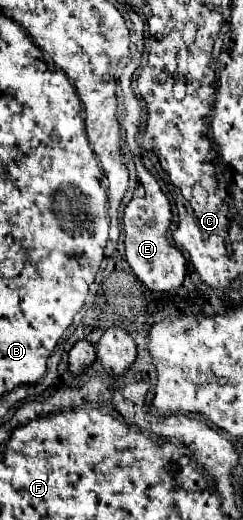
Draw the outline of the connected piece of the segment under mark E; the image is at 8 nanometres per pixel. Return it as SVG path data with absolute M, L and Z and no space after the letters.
M125 97L125 129L127 129L127 139L129 139L129 149L135 157L135 165L137 165L137 191L133 193L133 199L129 201L129 205L125 207L123 213L123 235L125 235L125 257L131 265L131 269L135 271L135 275L151 289L151 291L171 291L175 287L179 287L183 283L185 277L185 257L181 255L179 249L175 249L171 245L171 241L167 239L167 231L171 227L173 215L171 215L171 205L169 199L165 197L165 193L161 191L159 183L155 181L155 177L143 167L141 163L141 149L135 141L135 133L137 133L137 125L141 119L141 105L135 97Z

